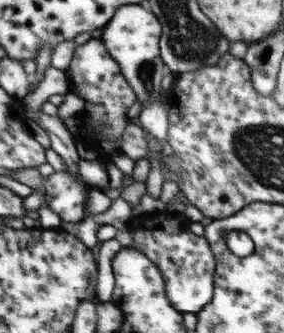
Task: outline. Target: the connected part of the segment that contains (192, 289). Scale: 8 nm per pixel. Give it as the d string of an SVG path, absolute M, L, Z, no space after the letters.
M167 209L147 216L133 218L129 230L133 238L131 247L158 267L165 282L165 293L171 305L184 313L199 313L214 294L215 255L210 242L191 231L192 221Z

